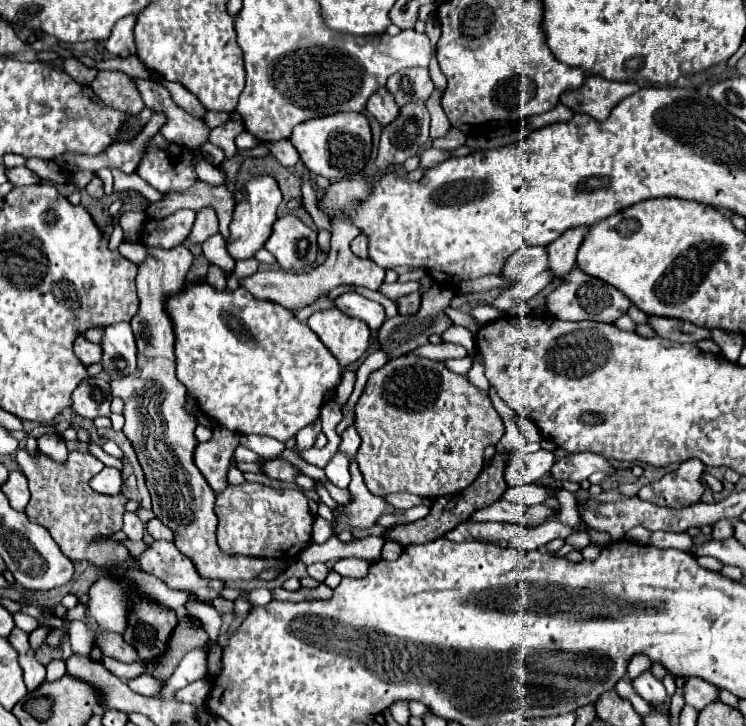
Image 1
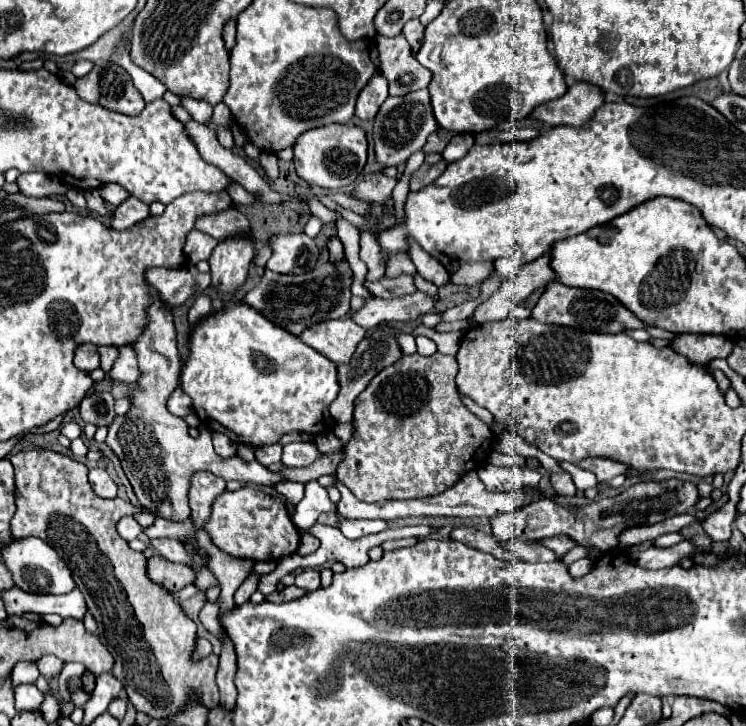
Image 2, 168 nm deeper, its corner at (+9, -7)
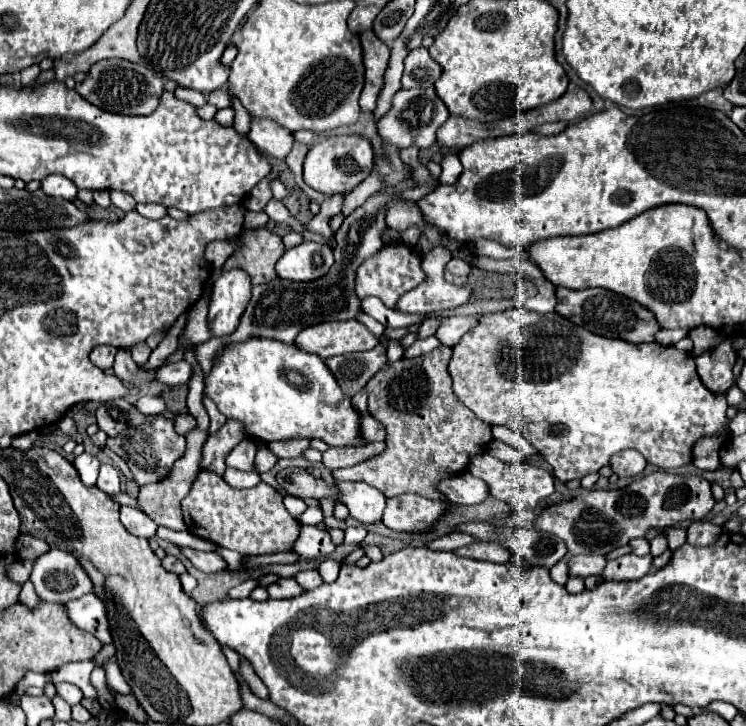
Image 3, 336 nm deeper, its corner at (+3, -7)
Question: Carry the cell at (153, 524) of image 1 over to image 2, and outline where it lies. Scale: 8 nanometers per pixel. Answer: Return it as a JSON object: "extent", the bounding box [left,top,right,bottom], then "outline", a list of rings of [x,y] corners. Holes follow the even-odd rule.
{"extent":[152,538,192,566],"outline":[[[156,538],[152,540],[152,548],[162,554],[164,558],[168,558],[170,562],[180,562],[180,564],[190,564],[192,566],[192,554],[184,548],[184,544],[180,544],[178,540],[170,540],[170,538]]]}

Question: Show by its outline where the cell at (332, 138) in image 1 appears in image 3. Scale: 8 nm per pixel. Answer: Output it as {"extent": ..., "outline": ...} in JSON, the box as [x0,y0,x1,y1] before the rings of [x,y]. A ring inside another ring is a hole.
{"extent":[304,136,374,194],"outline":[[[328,136],[314,144],[304,160],[304,182],[324,194],[346,194],[352,192],[374,168],[372,144],[362,136]]]}

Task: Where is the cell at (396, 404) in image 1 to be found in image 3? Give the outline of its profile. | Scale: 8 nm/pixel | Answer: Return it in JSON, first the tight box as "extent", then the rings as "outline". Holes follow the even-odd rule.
{"extent":[334,346,492,502],"outline":[[[440,346],[418,358],[402,358],[384,366],[368,384],[368,412],[386,428],[386,450],[366,462],[334,470],[336,480],[360,480],[378,488],[386,498],[400,494],[418,494],[430,500],[446,502],[434,486],[442,478],[464,474],[472,456],[486,452],[492,432],[470,408],[466,408],[452,390],[448,372],[452,348]]]}

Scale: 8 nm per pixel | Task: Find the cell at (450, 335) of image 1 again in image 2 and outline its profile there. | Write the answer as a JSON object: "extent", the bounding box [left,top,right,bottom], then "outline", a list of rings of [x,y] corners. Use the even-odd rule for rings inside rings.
{"extent":[416,336,436,356],"outline":[[[418,336],[416,338],[416,346],[418,346],[418,354],[420,356],[432,356],[436,352],[436,344],[434,340],[426,338],[426,336]]]}

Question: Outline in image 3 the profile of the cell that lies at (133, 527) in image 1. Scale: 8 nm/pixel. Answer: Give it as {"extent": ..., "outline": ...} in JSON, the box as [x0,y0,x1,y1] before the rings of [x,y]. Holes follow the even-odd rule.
{"extent":[120,506,156,540],"outline":[[[122,506],[120,508],[120,522],[124,524],[124,528],[134,534],[134,536],[142,536],[152,540],[156,534],[156,524],[138,508],[130,508],[130,506]]]}

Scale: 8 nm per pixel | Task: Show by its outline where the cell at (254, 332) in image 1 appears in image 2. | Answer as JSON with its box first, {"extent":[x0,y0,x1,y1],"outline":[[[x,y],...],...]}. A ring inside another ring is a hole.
{"extent":[180,302,338,446],"outline":[[[244,302],[226,304],[224,310],[210,314],[190,330],[190,356],[182,366],[180,386],[192,398],[198,418],[212,430],[230,436],[232,442],[268,446],[294,430],[318,434],[334,426],[328,408],[338,396],[336,364],[306,346],[300,338],[286,334],[286,330],[268,322]]]}

